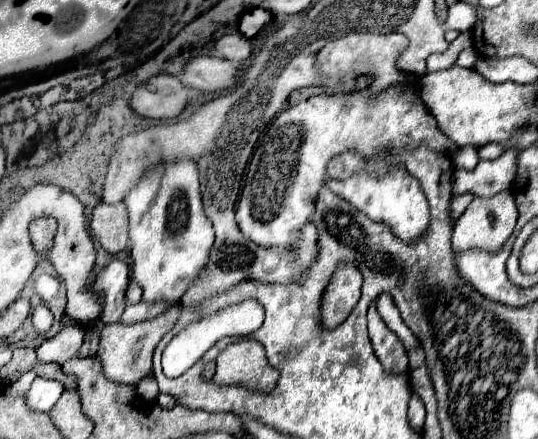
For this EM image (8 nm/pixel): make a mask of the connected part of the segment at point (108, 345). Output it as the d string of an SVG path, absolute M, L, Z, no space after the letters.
M171 307L153 321L143 321L143 323L135 323L135 325L113 323L107 329L103 329L97 356L101 359L103 371L107 372L107 377L117 383L135 385L139 381L139 377L151 373L153 371L153 367L151 367L153 349L161 341L161 337L175 325L177 317L179 317L179 307Z

